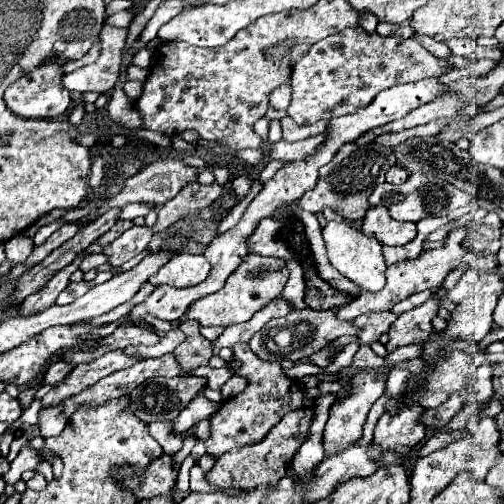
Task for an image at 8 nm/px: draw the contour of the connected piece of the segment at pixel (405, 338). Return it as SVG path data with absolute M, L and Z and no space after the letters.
M429 298L423 306L403 312L389 328L389 342L385 344L387 354L391 354L399 346L413 344L417 340L425 340L433 332L431 320L437 316L439 306L441 306L439 300Z

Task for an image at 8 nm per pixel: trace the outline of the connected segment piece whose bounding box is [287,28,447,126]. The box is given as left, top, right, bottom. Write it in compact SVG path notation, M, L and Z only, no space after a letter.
M347 28L341 34L319 40L295 64L293 98L287 114L293 116L299 126L331 120L367 106L381 90L389 86L441 76L445 72L447 62L429 54L413 38L405 40L399 36L367 34L363 28Z

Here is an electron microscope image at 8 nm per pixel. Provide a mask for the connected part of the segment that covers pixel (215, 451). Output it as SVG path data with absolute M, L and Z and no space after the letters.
M247 342L233 346L233 352L235 352L235 360L241 364L241 368L237 368L235 374L247 380L247 388L241 394L225 400L219 406L217 414L213 414L211 418L211 438L205 442L205 446L207 446L207 454L215 458L233 448L261 442L261 438L265 438L265 434L281 420L283 414L287 414L289 410L301 410L301 406L309 406L309 402L313 402L311 398L305 398L301 384L297 380L291 380L281 370L279 362L257 358L257 354L253 354Z

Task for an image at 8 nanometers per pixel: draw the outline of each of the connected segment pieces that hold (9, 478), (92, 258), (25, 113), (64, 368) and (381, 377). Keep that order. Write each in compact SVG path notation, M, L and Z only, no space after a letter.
M27 442L27 444L21 448L21 452L17 454L17 458L11 462L9 472L3 476L5 482L7 482L7 484L15 484L15 482L21 478L23 472L35 470L39 462L41 462L41 458L37 458L37 450L31 448L31 444Z
M103 253L90 254L85 260L83 260L79 268L85 273L93 268L99 267L107 261L108 256Z
M45 62L45 64L37 66L33 72L21 76L17 82L13 82L5 90L5 104L9 106L9 110L13 114L23 116L23 118L57 118L71 104L69 90L65 90L65 86L61 86L61 82L63 82L63 64Z
M55 362L55 364L51 364L51 366L45 370L45 374L43 374L43 384L57 384L57 382L61 382L71 370L73 370L71 364L67 364L67 362Z
M359 368L359 372L353 376L353 382L349 382L349 394L345 394L345 398L341 398L341 402L335 402L331 406L331 414L329 414L325 432L323 432L325 454L329 454L329 456L337 454L337 452L341 452L341 450L345 450L361 440L363 424L365 424L365 418L369 414L369 408L383 394L385 382L387 382L385 372L379 374L377 368Z

